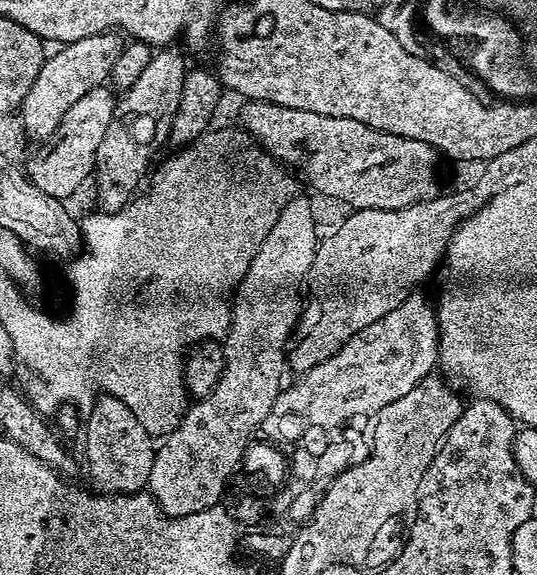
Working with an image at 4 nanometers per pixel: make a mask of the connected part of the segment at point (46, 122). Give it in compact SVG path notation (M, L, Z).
M112 31L92 37L80 37L80 41L72 41L59 46L55 53L47 54L42 62L40 73L36 73L36 81L32 81L32 89L28 89L28 97L24 97L20 108L22 127L34 138L34 141L46 139L60 125L60 120L84 93L92 93L92 89L103 86L106 78L114 71L118 58L122 55L122 43L119 36Z

